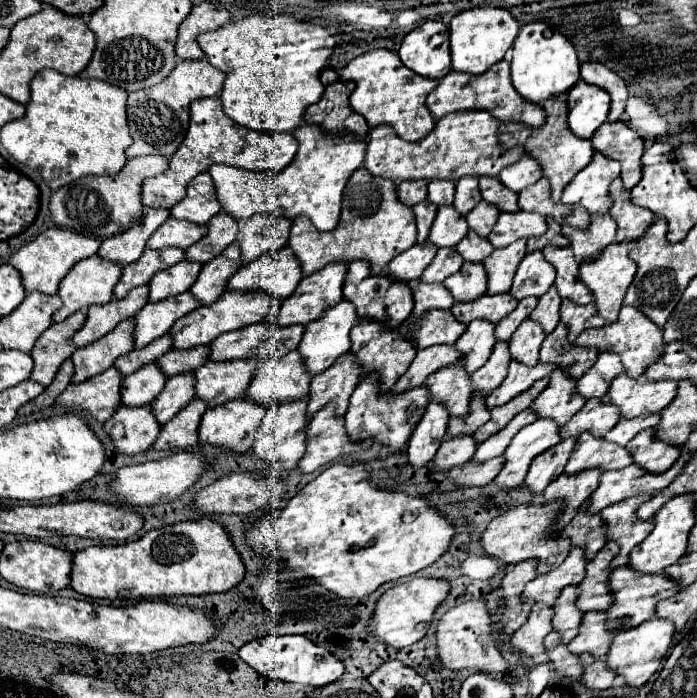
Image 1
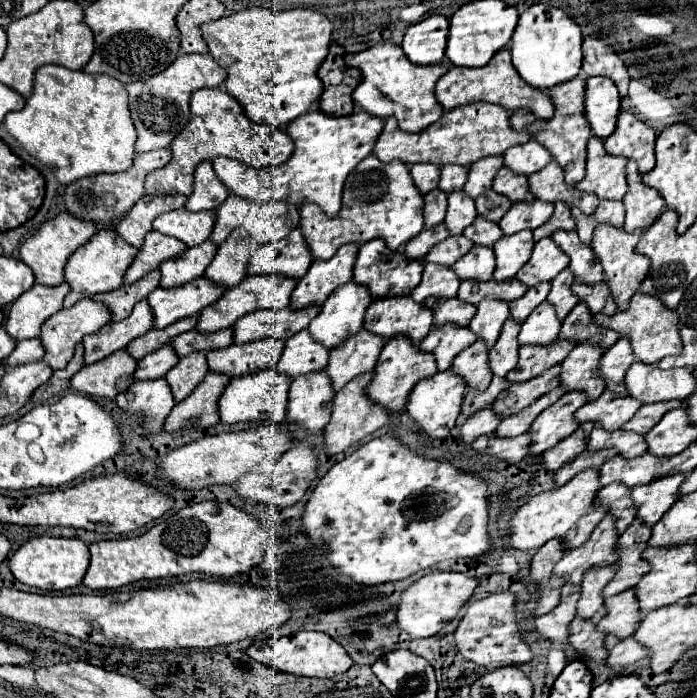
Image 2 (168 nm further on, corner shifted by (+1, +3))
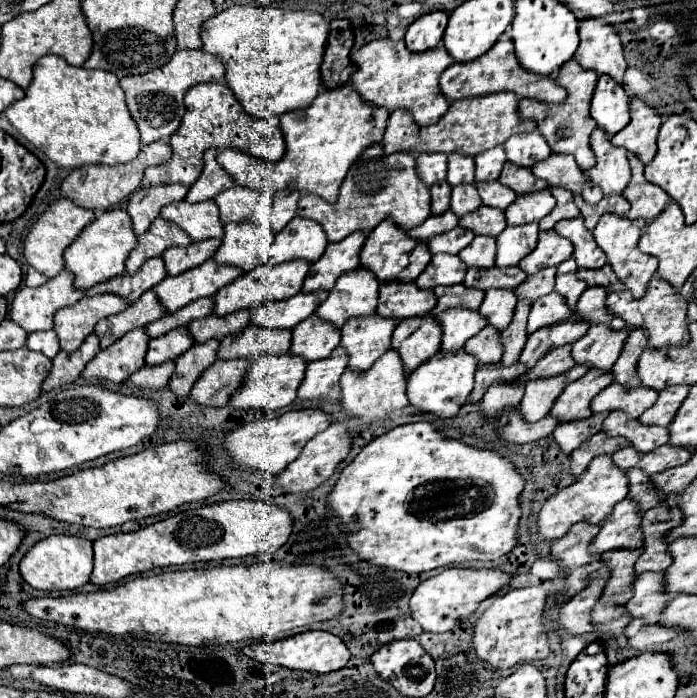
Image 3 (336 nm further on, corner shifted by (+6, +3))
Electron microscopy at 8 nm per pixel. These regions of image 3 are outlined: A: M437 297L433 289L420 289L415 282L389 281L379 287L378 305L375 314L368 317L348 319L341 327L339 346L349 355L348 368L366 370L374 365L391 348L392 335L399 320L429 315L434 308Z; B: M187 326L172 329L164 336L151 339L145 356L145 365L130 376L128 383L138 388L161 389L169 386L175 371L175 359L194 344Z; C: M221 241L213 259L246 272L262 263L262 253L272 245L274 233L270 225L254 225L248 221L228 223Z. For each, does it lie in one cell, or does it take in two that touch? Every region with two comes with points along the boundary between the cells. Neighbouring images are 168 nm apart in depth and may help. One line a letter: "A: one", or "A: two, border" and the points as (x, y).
A: two, border (375, 314), (395, 316), (398, 320)
B: two, border (174, 360), (168, 359), (159, 363), (145, 365)
C: one

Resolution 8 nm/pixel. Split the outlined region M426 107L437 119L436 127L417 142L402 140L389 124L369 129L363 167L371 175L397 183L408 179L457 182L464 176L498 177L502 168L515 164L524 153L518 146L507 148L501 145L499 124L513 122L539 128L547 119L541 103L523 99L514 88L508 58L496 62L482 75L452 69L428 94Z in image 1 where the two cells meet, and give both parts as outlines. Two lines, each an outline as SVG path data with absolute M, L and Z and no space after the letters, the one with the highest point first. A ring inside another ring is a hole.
M508 58L493 64L482 75L469 75L453 70L438 84L426 99L426 107L434 115L434 119L461 110L486 110L494 115L501 123L523 123L533 128L543 126L547 119L541 103L531 103L522 98L513 86L511 67Z
M461 110L456 113L446 114L437 119L436 127L417 142L402 140L389 124L381 124L374 129L369 129L367 134L366 153L363 167L373 176L394 180L401 183L408 179L424 179L427 181L447 179L457 182L464 176L492 176L498 177L502 168L515 164L524 151L517 147L503 147L499 141L500 120L486 110Z

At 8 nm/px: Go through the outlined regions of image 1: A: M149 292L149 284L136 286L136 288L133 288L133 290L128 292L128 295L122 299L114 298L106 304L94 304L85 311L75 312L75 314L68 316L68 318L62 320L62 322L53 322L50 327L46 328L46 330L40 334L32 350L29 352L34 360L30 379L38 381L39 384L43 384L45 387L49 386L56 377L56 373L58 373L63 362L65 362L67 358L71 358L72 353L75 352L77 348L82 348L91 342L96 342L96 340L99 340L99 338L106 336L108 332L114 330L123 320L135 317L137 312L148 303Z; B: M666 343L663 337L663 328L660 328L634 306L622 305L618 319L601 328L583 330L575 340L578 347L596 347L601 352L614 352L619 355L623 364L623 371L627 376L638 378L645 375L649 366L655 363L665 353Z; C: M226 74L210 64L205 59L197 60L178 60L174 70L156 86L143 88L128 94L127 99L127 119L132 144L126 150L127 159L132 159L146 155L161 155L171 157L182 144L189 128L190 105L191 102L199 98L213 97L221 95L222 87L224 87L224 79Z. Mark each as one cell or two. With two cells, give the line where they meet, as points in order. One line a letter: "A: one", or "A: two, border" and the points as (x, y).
A: two, border (86, 310), (84, 323), (70, 339), (77, 347)
B: one
C: one

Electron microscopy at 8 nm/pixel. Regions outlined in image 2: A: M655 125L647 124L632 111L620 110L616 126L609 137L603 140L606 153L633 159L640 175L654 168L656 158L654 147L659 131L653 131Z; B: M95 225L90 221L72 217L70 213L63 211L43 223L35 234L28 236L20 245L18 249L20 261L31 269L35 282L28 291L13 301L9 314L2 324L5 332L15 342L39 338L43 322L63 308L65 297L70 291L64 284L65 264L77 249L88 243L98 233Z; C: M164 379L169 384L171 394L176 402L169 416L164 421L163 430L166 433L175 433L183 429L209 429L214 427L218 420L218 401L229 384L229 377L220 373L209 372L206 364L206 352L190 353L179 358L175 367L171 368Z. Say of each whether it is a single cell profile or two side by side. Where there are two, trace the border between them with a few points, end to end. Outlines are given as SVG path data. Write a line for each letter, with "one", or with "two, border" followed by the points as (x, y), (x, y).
A: one
B: two, border (63, 283), (61, 282), (53, 286), (34, 284)
C: two, border (208, 371), (195, 388), (185, 398), (176, 403)

